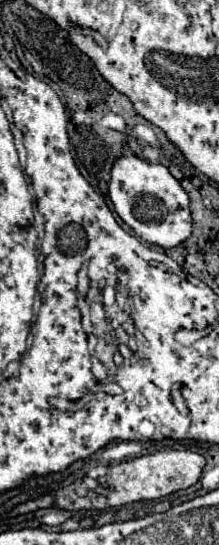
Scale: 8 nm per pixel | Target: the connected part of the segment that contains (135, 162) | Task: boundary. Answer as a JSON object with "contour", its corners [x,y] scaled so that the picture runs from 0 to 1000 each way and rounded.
{"contour":[[[562,286],[516,301],[498,363],[543,400],[662,444],[790,455],[872,433],[863,360],[781,316],[735,301],[662,297],[626,286]]]}

